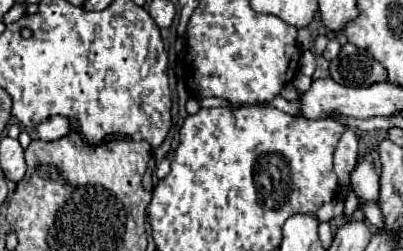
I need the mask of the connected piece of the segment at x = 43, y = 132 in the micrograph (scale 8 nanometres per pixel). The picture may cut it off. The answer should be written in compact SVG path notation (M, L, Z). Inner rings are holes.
M53 115L47 121L43 121L35 131L37 131L39 139L43 139L43 141L53 141L53 139L65 137L69 133L69 119L63 115Z

